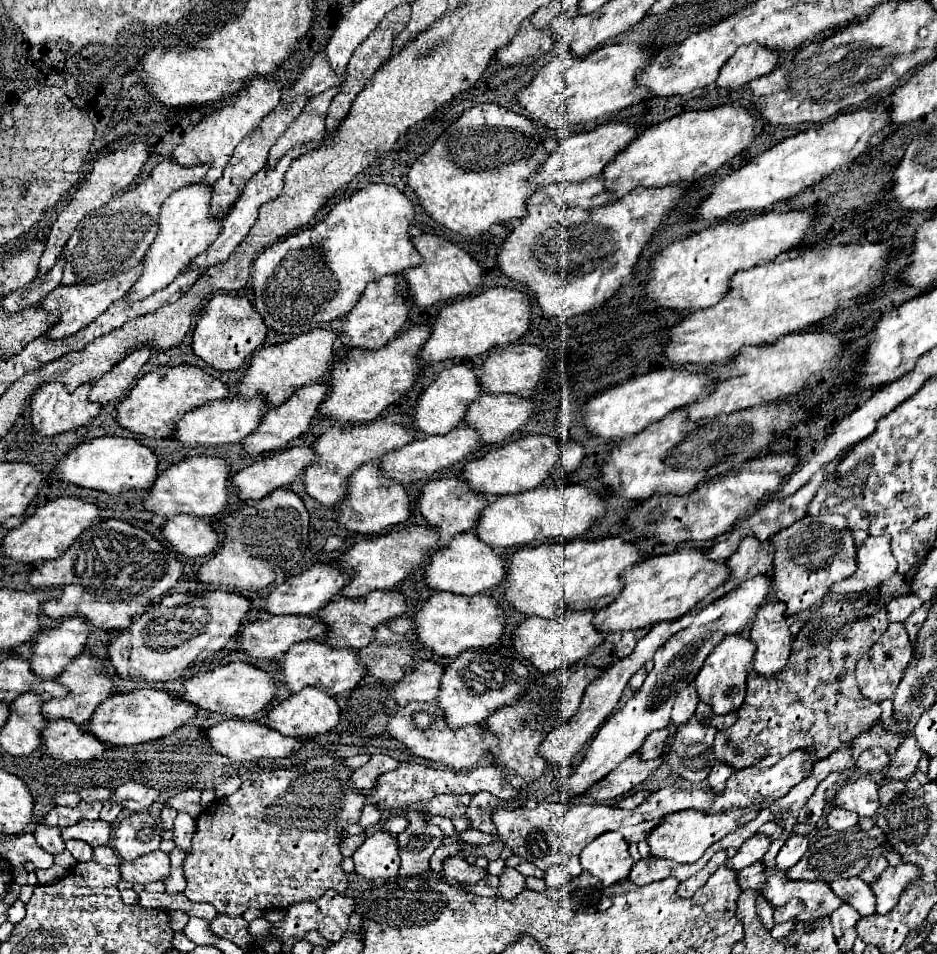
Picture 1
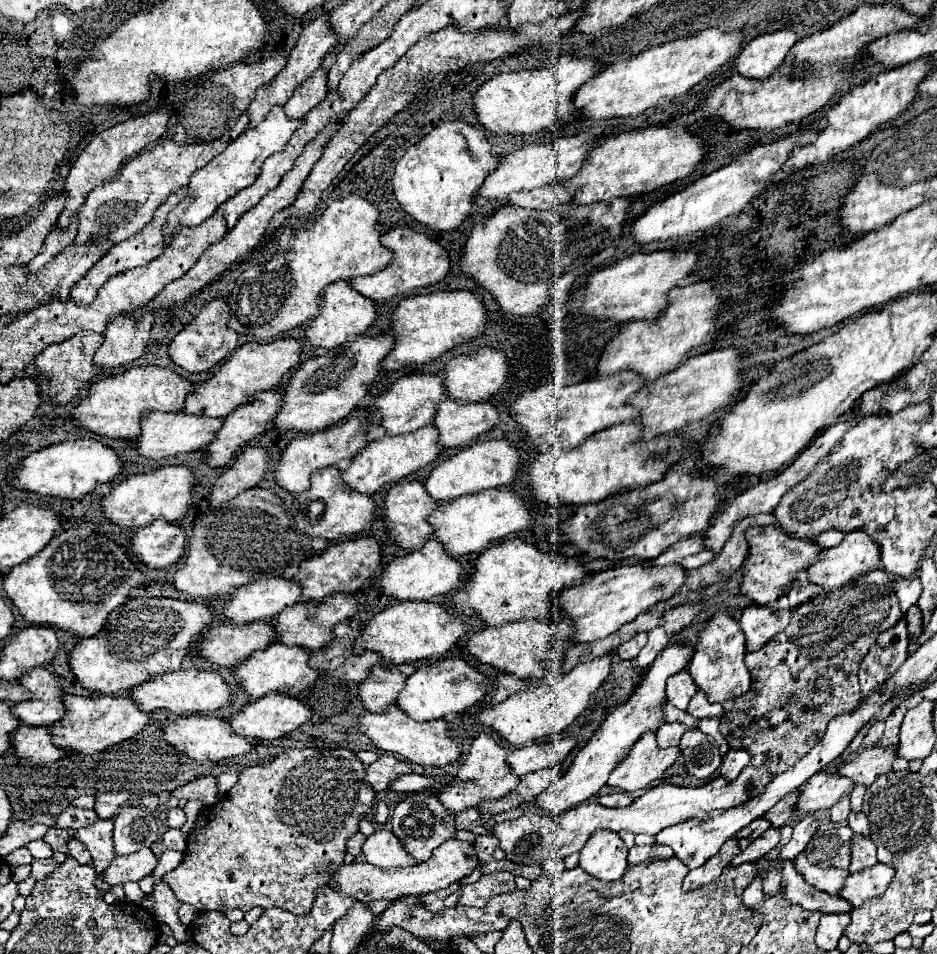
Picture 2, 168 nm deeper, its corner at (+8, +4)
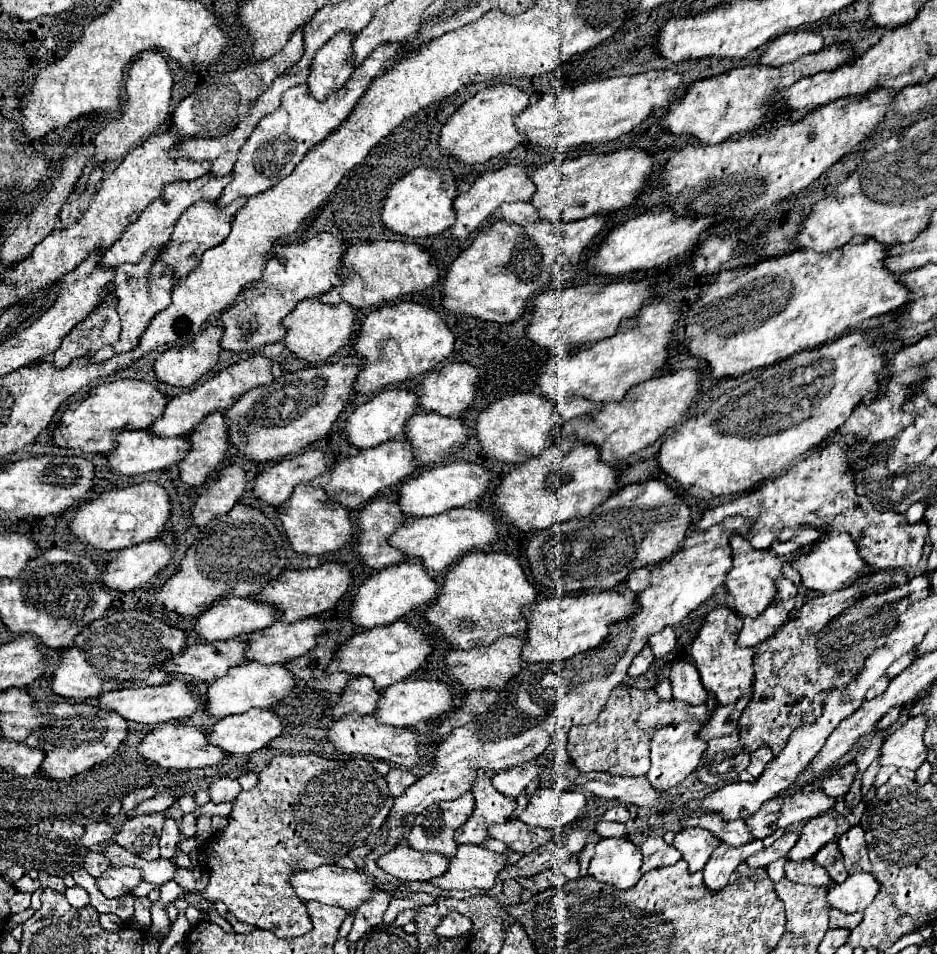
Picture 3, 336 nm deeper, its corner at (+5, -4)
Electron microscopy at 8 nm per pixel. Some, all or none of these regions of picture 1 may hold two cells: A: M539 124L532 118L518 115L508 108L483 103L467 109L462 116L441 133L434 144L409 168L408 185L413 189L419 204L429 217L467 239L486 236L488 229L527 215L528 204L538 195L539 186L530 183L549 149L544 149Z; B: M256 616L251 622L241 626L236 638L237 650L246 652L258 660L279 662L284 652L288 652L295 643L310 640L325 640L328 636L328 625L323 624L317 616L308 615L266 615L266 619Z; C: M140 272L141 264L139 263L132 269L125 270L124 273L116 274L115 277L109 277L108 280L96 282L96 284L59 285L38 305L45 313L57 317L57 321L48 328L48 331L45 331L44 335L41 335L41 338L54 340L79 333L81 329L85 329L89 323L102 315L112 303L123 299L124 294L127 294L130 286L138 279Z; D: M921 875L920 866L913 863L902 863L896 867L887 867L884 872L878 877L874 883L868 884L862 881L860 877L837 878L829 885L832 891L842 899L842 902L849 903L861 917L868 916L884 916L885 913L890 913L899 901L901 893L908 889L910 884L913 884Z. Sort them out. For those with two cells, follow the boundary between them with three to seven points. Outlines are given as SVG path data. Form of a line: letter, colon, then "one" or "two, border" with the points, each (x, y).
A: one
B: one
C: one
D: two, border (870, 884), (869, 886), (876, 900), (875, 911), (878, 914)

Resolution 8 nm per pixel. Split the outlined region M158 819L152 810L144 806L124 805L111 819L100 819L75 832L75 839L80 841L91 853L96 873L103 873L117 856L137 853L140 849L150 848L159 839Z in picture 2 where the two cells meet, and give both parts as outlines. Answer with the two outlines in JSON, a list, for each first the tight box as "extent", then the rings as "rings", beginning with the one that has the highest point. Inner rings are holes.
[{"extent":[113,805,159,856],"rings":[[[124,805],[113,817],[113,845],[117,856],[150,848],[159,839],[158,819],[144,806]]]},{"extent":[75,819,117,873],"rings":[[[100,819],[75,832],[75,839],[80,841],[91,853],[96,873],[103,873],[117,857],[113,845],[114,824],[111,819]]]}]

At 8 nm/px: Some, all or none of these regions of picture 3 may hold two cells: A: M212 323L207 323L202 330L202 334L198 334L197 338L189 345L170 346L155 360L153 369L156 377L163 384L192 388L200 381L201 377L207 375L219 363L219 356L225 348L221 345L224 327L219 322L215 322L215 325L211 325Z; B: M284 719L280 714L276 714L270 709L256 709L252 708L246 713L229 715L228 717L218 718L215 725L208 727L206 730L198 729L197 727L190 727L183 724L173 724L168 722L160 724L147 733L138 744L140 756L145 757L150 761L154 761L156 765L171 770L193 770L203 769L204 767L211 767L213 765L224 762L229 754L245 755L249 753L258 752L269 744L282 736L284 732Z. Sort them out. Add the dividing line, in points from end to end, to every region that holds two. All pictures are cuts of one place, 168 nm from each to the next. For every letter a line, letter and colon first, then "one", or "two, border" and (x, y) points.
A: one
B: two, border (206, 730), (208, 740), (228, 754)

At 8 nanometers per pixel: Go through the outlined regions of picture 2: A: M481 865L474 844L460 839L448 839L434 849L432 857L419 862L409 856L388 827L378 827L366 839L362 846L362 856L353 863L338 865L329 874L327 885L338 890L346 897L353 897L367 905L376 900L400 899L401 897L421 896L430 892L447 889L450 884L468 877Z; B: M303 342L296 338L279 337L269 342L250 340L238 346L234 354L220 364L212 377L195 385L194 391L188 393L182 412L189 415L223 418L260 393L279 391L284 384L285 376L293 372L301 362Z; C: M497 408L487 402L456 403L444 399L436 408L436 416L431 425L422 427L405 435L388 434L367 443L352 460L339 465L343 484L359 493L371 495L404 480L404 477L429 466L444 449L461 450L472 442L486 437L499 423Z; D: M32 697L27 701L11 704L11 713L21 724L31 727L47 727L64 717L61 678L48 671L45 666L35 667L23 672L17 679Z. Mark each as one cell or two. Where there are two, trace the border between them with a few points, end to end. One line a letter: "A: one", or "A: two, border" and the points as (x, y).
A: two, border (360, 859), (383, 867), (412, 866), (419, 863)
B: one
C: two, border (430, 425), (437, 432), (436, 440), (443, 449)
D: one

